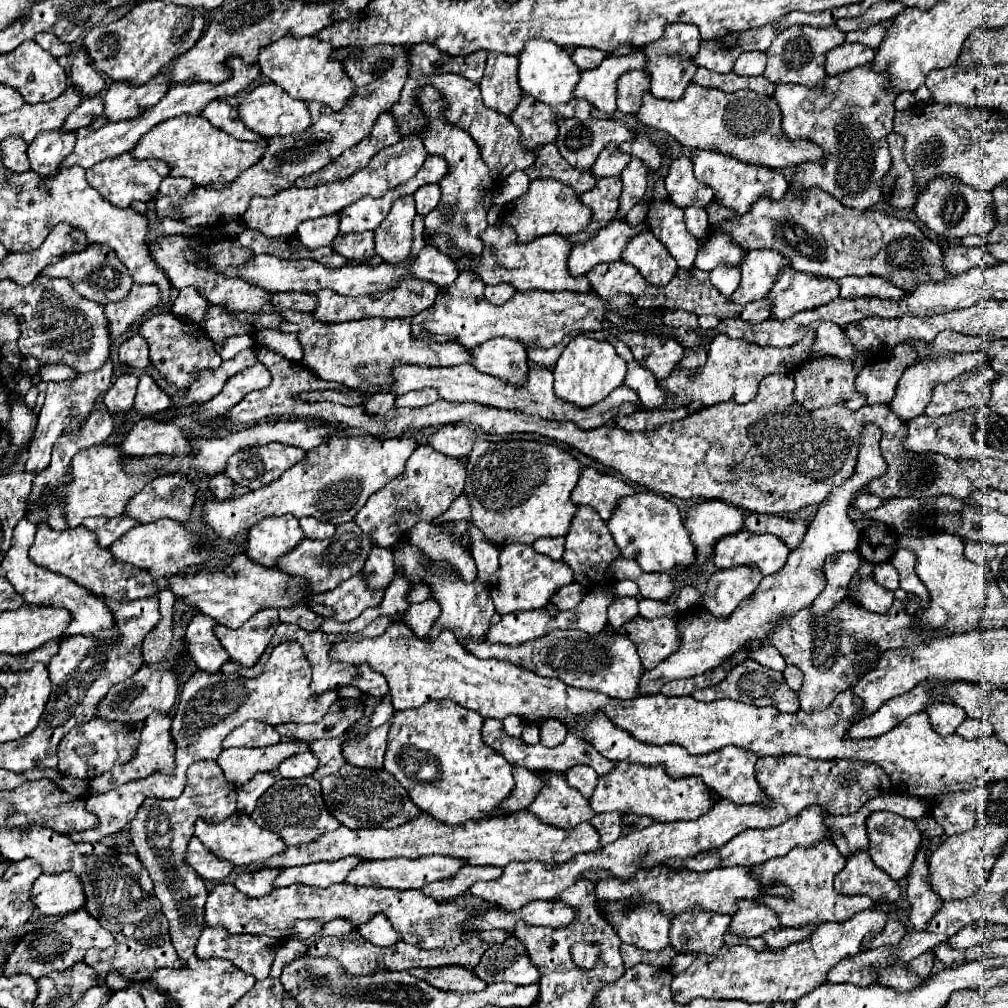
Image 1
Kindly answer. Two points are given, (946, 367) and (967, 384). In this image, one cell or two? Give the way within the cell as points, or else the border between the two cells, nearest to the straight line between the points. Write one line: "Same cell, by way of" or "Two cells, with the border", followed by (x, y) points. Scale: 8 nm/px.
Two cells, with the border (925, 414), (933, 388), (937, 384), (949, 383), (955, 378), (959, 378), (960, 375), (975, 373), (990, 365)

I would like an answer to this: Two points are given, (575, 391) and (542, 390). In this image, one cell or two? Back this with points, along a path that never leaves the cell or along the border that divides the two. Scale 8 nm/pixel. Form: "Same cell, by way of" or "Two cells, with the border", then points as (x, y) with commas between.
Two cells, with the border (552, 369), (553, 390), (556, 397), (565, 399), (570, 403), (575, 403), (578, 407), (583, 407), (584, 409), (603, 401), (620, 385), (624, 384)

